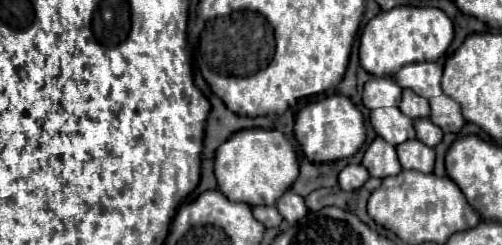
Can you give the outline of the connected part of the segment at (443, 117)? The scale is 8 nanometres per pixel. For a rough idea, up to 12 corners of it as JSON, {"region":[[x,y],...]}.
{"region":[[442,94],[430,100],[430,120],[442,132],[464,126],[460,104]]}

